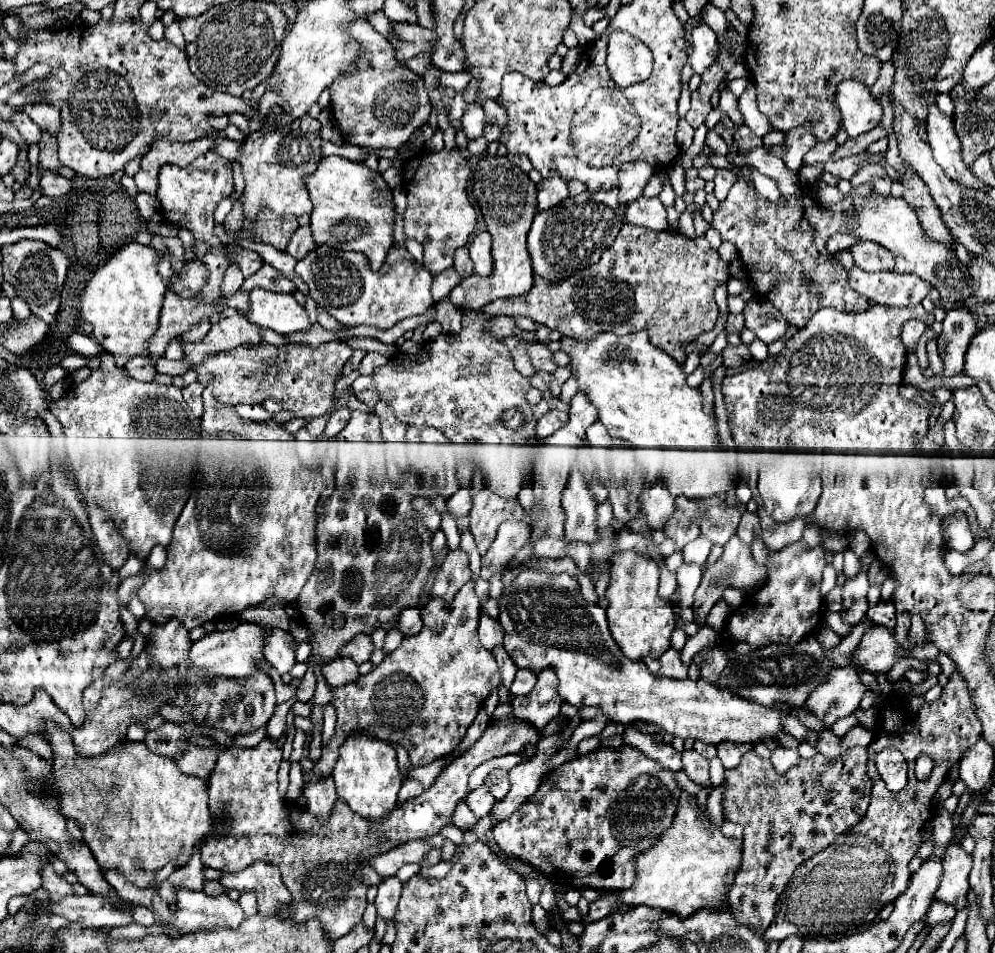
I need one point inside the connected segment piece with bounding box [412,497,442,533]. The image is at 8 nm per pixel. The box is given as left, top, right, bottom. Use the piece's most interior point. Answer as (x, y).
(427, 511)

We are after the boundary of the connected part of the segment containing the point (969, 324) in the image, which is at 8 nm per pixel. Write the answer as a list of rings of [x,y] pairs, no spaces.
[[[964,307],[950,309],[942,323],[942,333],[938,337],[938,353],[944,361],[944,371],[940,377],[948,379],[962,373],[964,367],[964,353],[968,349],[970,339],[976,335],[976,321],[974,313]]]

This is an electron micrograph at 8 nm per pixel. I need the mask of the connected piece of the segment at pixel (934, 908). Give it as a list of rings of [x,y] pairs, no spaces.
[[[934,901],[926,913],[926,923],[928,925],[936,925],[936,923],[944,923],[944,921],[952,921],[956,915],[956,909],[952,905],[946,905],[942,901]]]

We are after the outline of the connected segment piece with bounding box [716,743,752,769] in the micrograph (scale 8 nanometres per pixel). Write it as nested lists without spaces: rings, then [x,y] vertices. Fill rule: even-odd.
[[[722,743],[722,745],[716,745],[716,749],[718,749],[718,757],[722,759],[724,767],[730,769],[730,767],[738,765],[738,761],[742,759],[742,755],[746,751],[750,751],[752,745],[730,745],[730,743]]]

